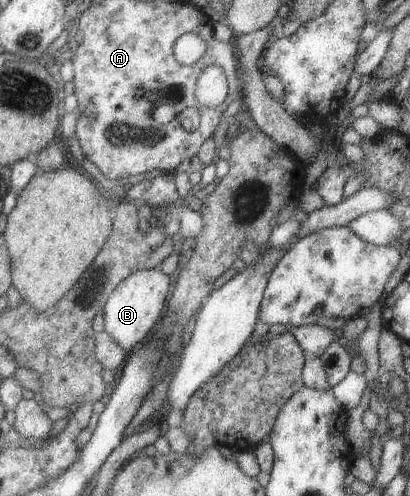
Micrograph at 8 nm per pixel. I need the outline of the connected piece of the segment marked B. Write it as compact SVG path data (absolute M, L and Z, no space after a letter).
M158 267L149 270L138 270L127 275L118 282L118 285L108 296L106 303L103 305L103 323L105 332L127 353L130 349L140 343L158 315L164 309L166 295L168 295L170 279L164 275Z

